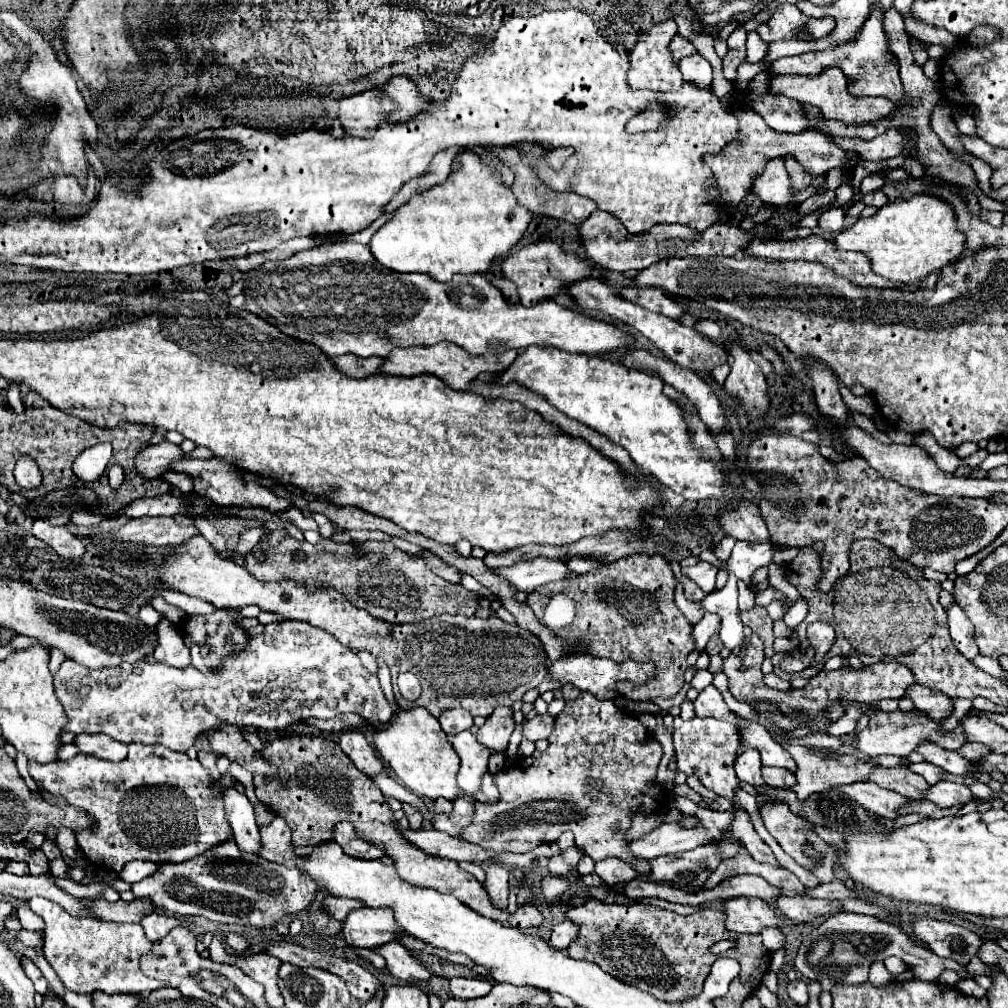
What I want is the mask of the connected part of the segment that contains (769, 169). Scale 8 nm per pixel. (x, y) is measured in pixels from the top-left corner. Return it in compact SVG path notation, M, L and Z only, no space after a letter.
M772 158L766 164L764 174L756 180L754 190L756 190L756 194L760 194L760 198L766 204L792 206L792 204L800 204L806 198L814 196L814 190L818 190L818 184L822 184L822 182L824 182L824 176L818 178L810 188L794 190L792 182L790 182L790 174L786 170L786 160L784 158Z

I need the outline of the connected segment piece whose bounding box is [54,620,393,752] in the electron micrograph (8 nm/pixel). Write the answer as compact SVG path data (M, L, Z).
M298 620L268 624L260 636L254 636L248 642L246 652L240 652L232 658L222 658L222 670L214 672L212 676L204 676L194 666L188 666L186 670L176 670L168 664L150 664L144 660L136 664L122 662L116 668L102 670L90 670L72 660L66 660L54 674L54 690L68 716L64 732L108 734L110 738L124 744L158 744L176 752L186 752L194 744L196 736L214 728L218 720L254 726L262 730L278 730L298 720L332 718L342 712L354 712L378 724L388 723L393 715L382 688L378 686L378 676L358 664L358 654L352 652L348 646L340 644L330 632Z

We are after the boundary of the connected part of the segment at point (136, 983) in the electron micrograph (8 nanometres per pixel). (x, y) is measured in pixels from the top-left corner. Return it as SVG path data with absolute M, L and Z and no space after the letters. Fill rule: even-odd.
M40 896L30 898L28 904L46 924L44 956L62 980L64 988L76 994L90 994L94 990L106 994L148 994L166 986L164 982L146 978L138 968L140 956L150 950L150 940L146 940L140 924L114 924L86 916L72 916L60 904Z

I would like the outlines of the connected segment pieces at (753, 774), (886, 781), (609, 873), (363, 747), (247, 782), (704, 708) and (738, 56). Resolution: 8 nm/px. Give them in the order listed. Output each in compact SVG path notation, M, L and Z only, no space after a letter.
M746 750L736 758L736 774L742 782L748 782L752 786L762 786L762 762L760 754L756 750Z
M878 768L874 774L870 774L870 780L876 782L880 788L894 790L910 800L924 800L924 788L928 788L928 782L910 772L908 768Z
M606 858L600 862L594 862L594 874L598 874L608 886L616 882L630 882L638 876L638 870L630 866L626 860L620 858Z
M350 728L340 734L338 746L352 758L352 762L368 776L374 776L378 772L386 772L378 756L374 754L370 742L358 728Z
M232 762L229 766L228 772L232 774L245 788L245 795L249 798L251 804L258 806L258 798L255 795L255 787L253 781L253 774L247 771L237 762Z
M708 686L698 694L698 698L694 700L694 710L698 718L718 718L724 722L734 722L734 726L738 726L740 722L740 718L728 710L720 692L714 686Z
M738 26L728 38L728 54L724 58L724 76L728 82L736 82L738 66L746 60L746 32Z

